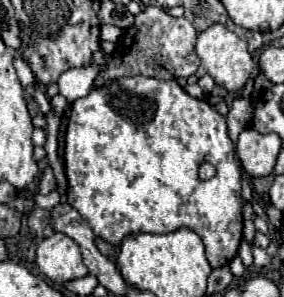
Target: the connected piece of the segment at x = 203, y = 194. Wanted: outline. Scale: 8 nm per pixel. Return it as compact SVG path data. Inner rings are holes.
M133 76L133 78L119 78L109 86L91 90L87 98L75 100L71 104L71 116L69 116L69 124L67 124L67 134L65 134L65 174L69 180L69 188L67 188L67 198L69 204L79 210L79 214L89 222L89 226L93 228L95 236L99 236L101 240L119 246L123 242L125 236L131 234L141 234L141 232L149 232L149 234L169 234L175 232L179 228L189 228L193 230L197 236L201 236L203 244L205 244L205 252L207 252L207 260L211 264L211 268L219 268L229 264L239 250L239 242L243 236L243 216L241 216L241 166L235 154L235 146L231 142L231 138L227 136L227 124L225 118L205 100L197 100L193 96L189 96L179 84L177 80L157 80L157 78L145 78L145 76ZM203 162L213 162L217 168L215 178L211 180L199 180L197 170Z

